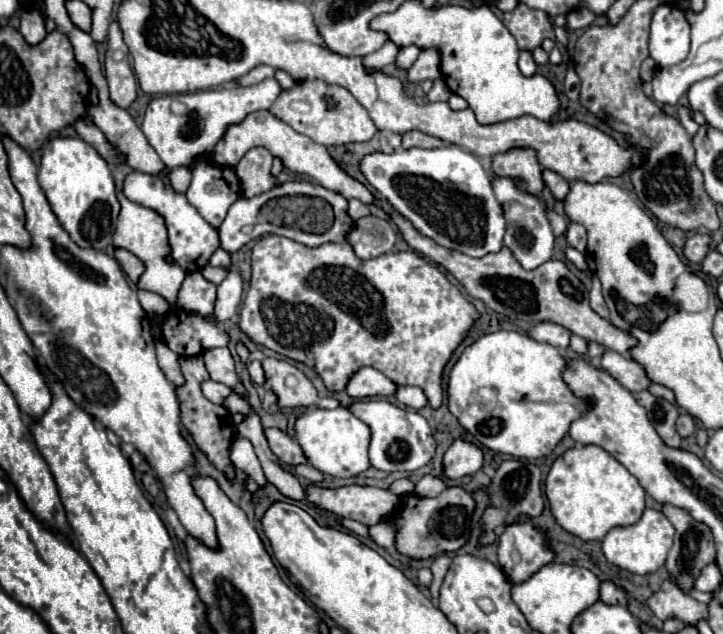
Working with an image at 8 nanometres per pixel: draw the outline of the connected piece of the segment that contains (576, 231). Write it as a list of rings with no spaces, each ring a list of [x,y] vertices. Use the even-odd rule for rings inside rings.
[[[571,223],[571,225],[567,227],[565,237],[567,237],[567,245],[569,245],[569,247],[585,253],[585,247],[587,247],[587,231],[585,231],[583,225]]]

